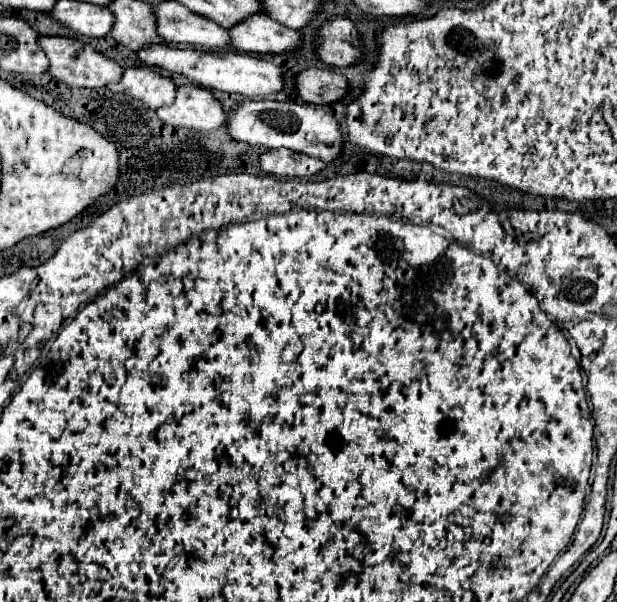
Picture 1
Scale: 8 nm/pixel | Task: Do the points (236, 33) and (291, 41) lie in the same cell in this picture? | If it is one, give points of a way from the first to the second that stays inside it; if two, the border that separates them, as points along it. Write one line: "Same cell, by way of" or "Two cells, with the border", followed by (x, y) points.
Same cell, by way of (272, 37)

